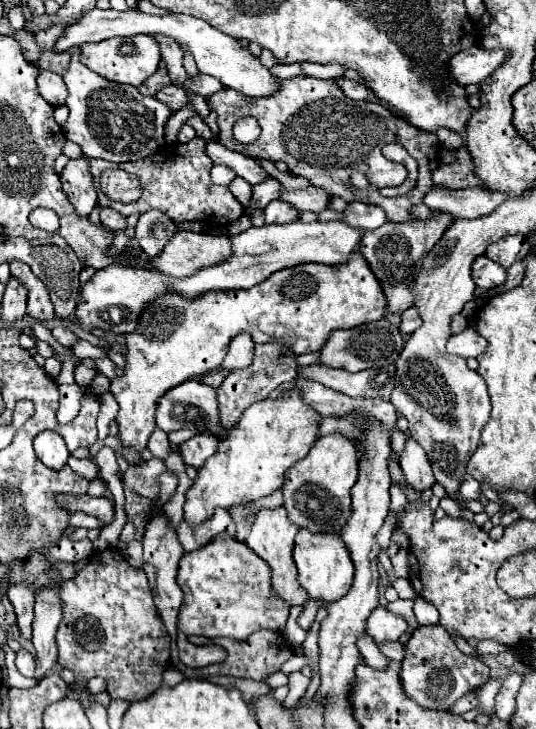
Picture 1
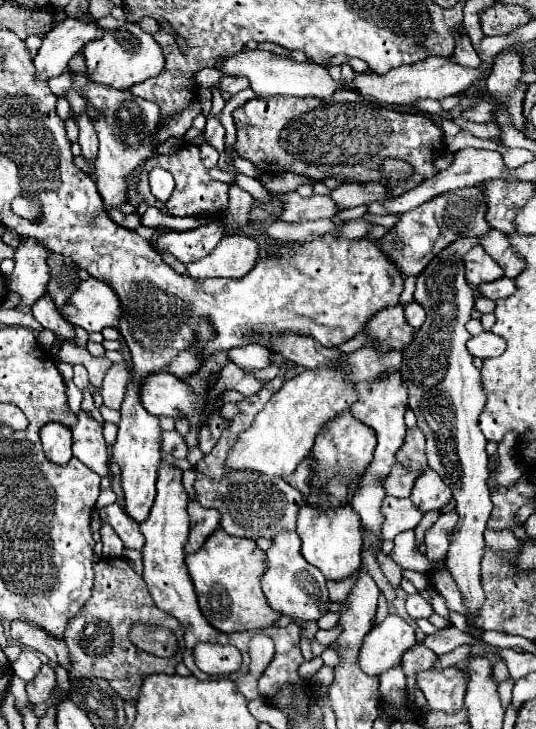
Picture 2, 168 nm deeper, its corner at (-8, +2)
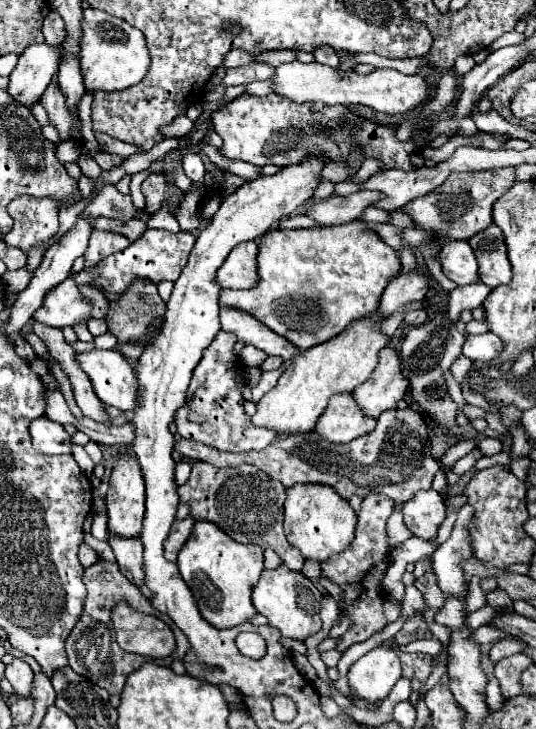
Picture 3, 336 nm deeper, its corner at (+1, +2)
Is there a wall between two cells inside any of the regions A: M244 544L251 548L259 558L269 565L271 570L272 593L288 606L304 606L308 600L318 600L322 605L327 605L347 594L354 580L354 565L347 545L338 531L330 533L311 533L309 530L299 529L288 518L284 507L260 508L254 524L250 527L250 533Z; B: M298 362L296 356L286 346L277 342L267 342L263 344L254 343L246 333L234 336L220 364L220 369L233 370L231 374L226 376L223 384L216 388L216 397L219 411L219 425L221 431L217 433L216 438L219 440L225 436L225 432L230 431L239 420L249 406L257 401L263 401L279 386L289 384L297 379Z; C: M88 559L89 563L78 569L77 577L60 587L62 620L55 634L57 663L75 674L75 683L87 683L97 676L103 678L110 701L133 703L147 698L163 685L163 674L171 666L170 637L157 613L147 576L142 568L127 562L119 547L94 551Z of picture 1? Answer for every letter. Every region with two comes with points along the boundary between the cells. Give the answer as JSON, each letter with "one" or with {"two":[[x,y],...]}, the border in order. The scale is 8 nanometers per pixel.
{"A":{"two":[[300,529],[294,536],[292,560],[297,570],[298,582],[310,598]]},"B":{"two":[[256,343],[253,347],[252,360],[248,366],[233,370]]},"C":"one"}

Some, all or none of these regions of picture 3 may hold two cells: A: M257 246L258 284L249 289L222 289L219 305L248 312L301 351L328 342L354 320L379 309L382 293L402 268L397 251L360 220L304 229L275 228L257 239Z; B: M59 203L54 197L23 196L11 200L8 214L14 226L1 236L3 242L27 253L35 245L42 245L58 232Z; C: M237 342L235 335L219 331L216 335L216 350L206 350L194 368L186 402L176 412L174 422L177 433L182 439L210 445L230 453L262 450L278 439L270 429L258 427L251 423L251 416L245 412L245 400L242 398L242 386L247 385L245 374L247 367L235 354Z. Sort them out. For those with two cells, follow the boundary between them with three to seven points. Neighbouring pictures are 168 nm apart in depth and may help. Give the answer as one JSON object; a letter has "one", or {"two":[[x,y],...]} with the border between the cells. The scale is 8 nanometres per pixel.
{"A":"one","B":"one","C":"one"}

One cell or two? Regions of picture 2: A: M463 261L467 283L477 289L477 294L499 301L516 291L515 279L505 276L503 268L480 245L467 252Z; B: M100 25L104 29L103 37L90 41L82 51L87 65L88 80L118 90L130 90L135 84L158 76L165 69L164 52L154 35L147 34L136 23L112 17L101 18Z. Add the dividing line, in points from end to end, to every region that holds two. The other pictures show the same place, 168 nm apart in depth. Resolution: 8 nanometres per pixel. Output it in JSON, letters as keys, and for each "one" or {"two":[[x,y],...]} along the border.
{"A":{"two":[[503,276],[487,281],[477,289]]},"B":"one"}

